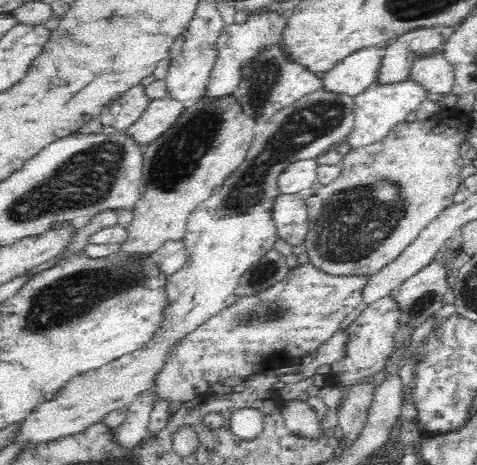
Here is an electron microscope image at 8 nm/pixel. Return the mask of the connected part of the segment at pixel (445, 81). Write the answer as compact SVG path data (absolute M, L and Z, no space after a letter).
M442 46L412 57L409 78L434 94L446 94L455 89L452 67L446 61Z

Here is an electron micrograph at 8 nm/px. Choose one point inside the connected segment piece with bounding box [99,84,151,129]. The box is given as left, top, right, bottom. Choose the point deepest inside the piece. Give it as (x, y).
(121, 113)

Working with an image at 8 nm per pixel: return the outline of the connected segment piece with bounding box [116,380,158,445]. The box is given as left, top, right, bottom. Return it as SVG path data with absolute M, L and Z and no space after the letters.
M154 383L136 395L129 404L126 420L116 427L116 439L122 445L136 444L144 435L148 434L150 413L154 403L158 400L158 385Z

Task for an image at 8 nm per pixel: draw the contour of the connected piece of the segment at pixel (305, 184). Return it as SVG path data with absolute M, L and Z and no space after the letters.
M306 159L294 162L280 174L278 183L283 193L299 193L301 190L312 188L317 177L317 159Z

